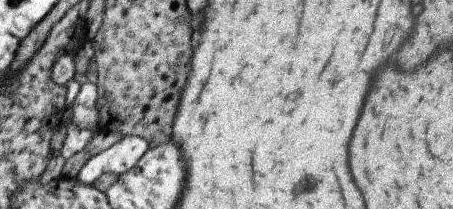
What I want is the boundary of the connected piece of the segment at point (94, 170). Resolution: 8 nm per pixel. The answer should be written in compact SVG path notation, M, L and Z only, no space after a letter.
M140 136L122 137L121 141L109 149L91 157L77 174L77 179L85 185L94 185L101 175L124 175L137 165L137 161L147 153L147 149L150 149L147 141Z

